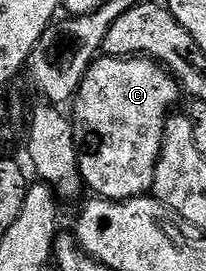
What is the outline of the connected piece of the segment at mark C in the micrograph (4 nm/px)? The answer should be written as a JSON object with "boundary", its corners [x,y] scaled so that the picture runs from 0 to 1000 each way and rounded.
{"boundary":[[[481,210],[442,232],[350,369],[359,520],[379,535],[379,638],[403,679],[505,734],[680,734],[743,694],[757,609],[786,572],[786,524],[816,428],[864,380],[874,325],[845,280],[777,232],[704,210]]]}

